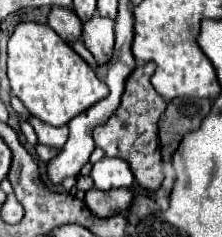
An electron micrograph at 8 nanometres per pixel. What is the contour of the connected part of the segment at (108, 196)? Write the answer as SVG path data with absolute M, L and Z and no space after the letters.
M93 188L85 194L85 204L97 218L109 218L121 214L131 206L131 202L133 202L133 192L129 188L117 188L111 192Z

